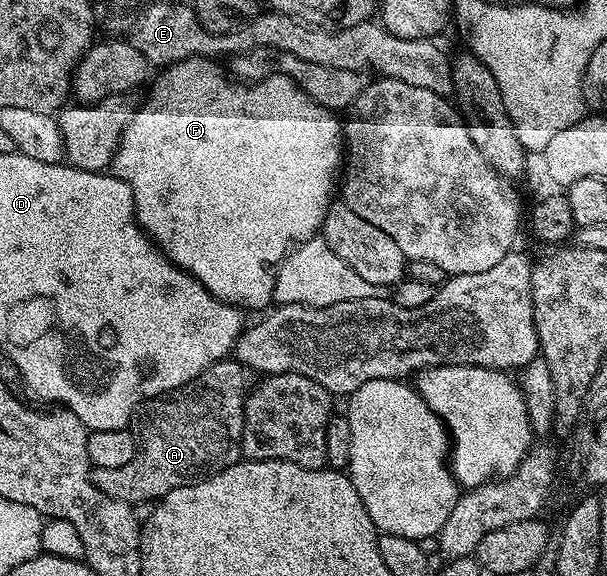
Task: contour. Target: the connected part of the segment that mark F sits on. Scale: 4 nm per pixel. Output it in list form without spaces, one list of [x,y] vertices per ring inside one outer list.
[[[210,57],[184,58],[165,67],[154,83],[151,81],[150,95],[135,110],[124,136],[114,153],[112,173],[124,180],[132,188],[134,217],[155,246],[175,262],[181,270],[186,270],[193,278],[198,278],[212,296],[230,306],[243,311],[262,312],[274,302],[274,278],[278,275],[278,266],[285,260],[295,244],[315,237],[321,231],[325,214],[332,203],[330,193],[335,193],[340,178],[340,163],[344,158],[344,126],[339,115],[324,109],[305,94],[286,74],[270,74],[260,82],[245,83],[235,80],[217,61]]]

